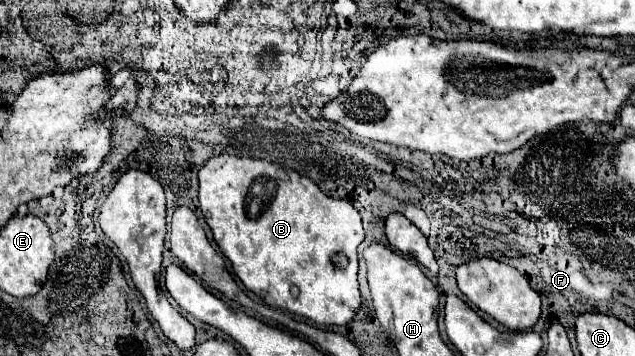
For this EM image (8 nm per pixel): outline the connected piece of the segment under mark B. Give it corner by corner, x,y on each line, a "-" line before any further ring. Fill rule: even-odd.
230,153
208,159
198,171
198,181
198,199
204,219
214,233
214,241
230,259
236,277
246,289
262,297
270,307
302,315
318,325
344,325
356,315
362,301
356,281
356,249
364,239
364,229
360,213
350,201
328,197
310,177
300,175
294,169
-
292,285
300,291
290,291

